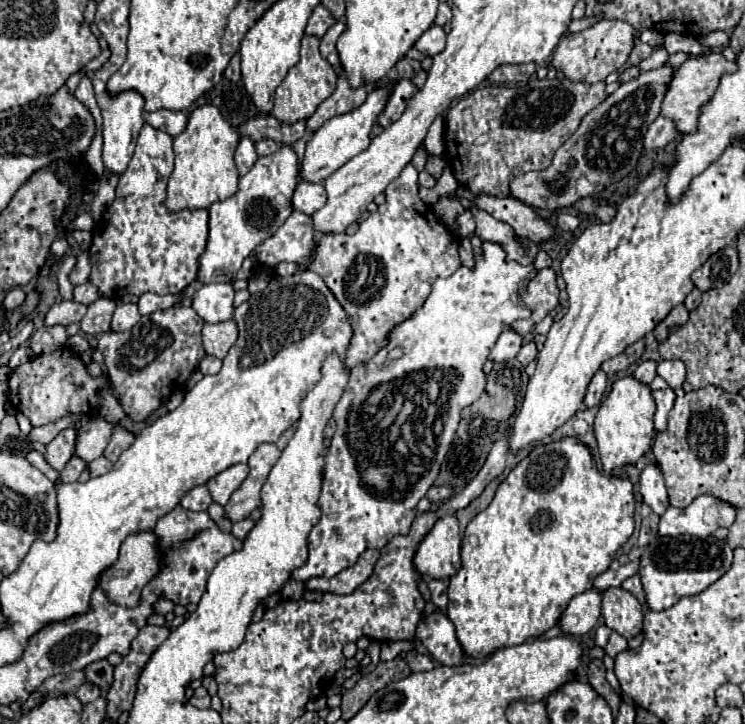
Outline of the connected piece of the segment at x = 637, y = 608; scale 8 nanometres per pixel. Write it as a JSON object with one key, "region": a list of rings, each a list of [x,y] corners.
{"region":[[[607,588],[601,592],[603,618],[609,628],[631,638],[643,628],[643,606],[625,588]]]}

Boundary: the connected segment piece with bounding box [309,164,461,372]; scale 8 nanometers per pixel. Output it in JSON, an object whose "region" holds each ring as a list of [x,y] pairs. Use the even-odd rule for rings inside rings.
{"region":[[[407,164],[399,178],[395,178],[387,190],[387,202],[377,208],[365,222],[359,224],[357,234],[325,234],[319,242],[317,256],[309,264],[309,270],[317,272],[329,290],[335,294],[339,304],[345,308],[345,312],[351,318],[353,326],[353,338],[351,346],[345,358],[347,372],[351,372],[355,366],[367,364],[383,346],[387,346],[389,332],[411,318],[415,310],[423,306],[431,292],[431,284],[439,276],[451,276],[459,266],[459,240],[455,240],[455,252],[453,252],[453,236],[451,232],[435,218],[433,210],[417,196],[417,170],[413,164]]]}

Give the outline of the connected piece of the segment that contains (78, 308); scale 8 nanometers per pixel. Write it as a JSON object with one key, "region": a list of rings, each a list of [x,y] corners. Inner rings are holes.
{"region":[[[63,300],[63,302],[55,304],[55,306],[47,312],[45,324],[47,324],[47,326],[55,326],[55,324],[67,326],[67,324],[71,324],[71,322],[79,324],[81,318],[85,316],[85,312],[87,312],[87,306],[85,306],[85,304]]]}

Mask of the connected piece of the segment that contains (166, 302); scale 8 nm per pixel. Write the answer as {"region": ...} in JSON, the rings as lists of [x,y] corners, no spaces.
{"region":[[[143,294],[139,298],[139,312],[141,314],[153,314],[157,310],[165,310],[165,308],[171,308],[175,302],[179,302],[179,294],[167,294],[167,296],[159,296],[159,294]]]}

